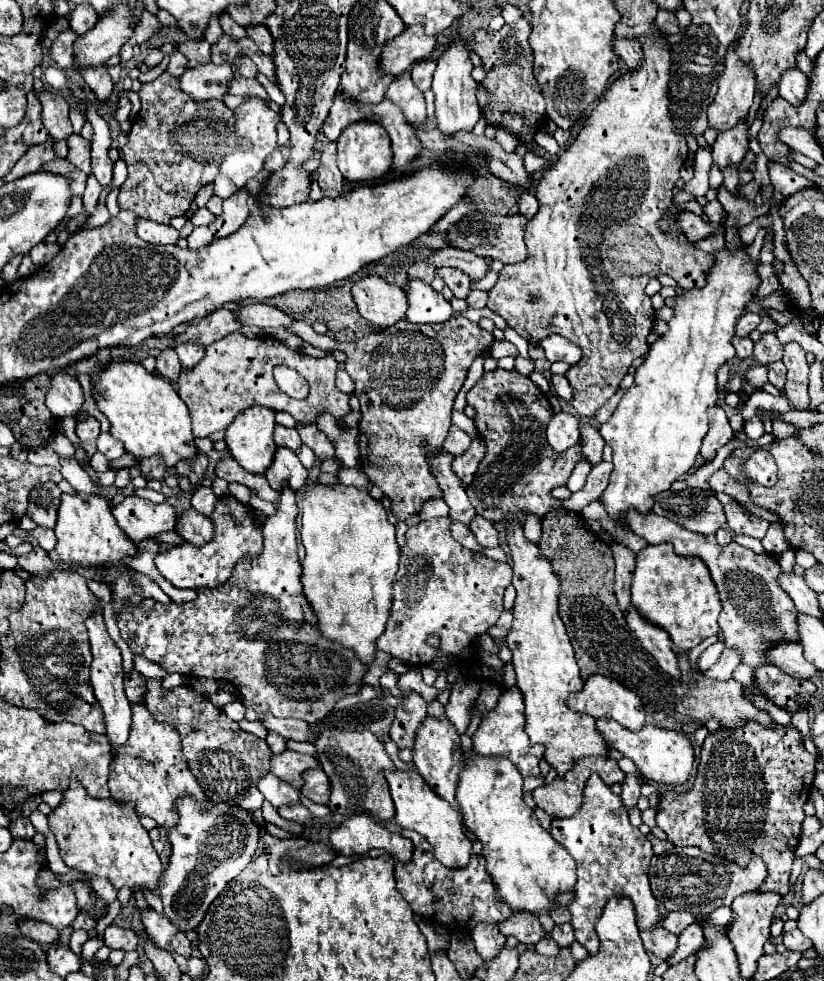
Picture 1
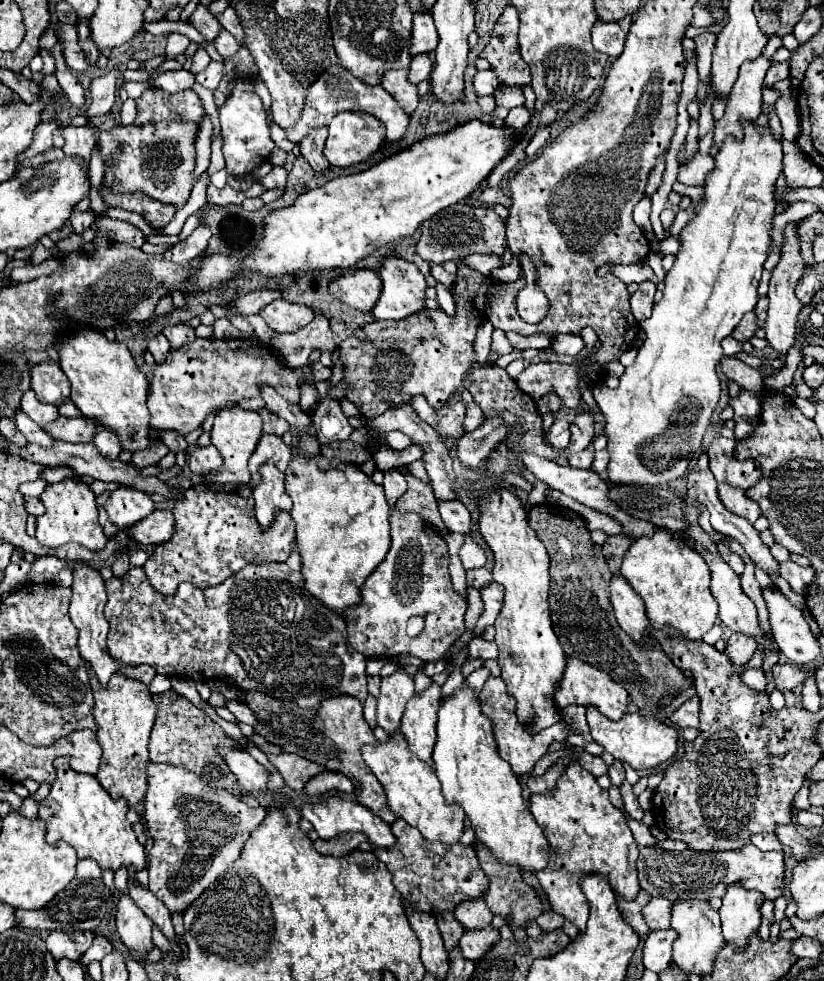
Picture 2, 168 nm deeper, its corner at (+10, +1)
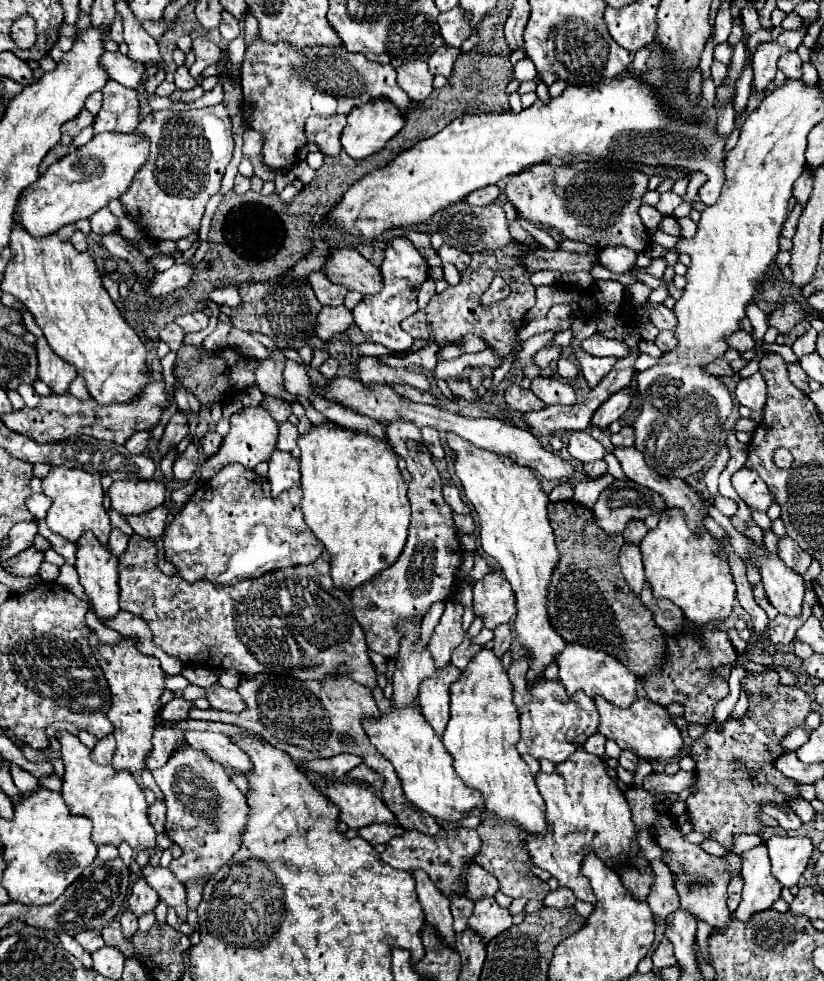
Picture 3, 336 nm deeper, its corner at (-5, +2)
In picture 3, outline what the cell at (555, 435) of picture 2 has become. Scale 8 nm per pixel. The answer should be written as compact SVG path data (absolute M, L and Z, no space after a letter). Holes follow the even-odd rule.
M574 431L570 435L568 451L570 451L572 457L576 457L582 463L598 461L598 459L604 459L604 455L606 455L604 445L600 441L596 441L594 437L590 437L588 433L584 433L584 431Z

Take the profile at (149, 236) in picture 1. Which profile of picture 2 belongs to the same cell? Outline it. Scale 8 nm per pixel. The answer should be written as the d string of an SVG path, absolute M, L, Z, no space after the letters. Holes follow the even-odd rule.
M97 216L95 224L103 234L107 234L109 238L113 238L117 242L123 242L123 244L129 244L129 246L135 246L135 248L141 248L143 242L145 242L145 234L131 222Z

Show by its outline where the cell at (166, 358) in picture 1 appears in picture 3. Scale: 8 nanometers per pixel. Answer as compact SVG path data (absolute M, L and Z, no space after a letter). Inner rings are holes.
M168 323L162 331L160 331L160 339L166 341L170 345L172 351L178 351L182 347L182 339L184 339L184 331L176 325L176 323Z

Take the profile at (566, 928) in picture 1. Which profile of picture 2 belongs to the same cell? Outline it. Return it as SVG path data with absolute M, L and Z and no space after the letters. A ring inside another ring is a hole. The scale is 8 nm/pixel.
M545 910L535 922L541 926L543 932L551 932L551 930L561 930L565 920L561 918L561 914L557 916L557 912L553 912L553 910Z

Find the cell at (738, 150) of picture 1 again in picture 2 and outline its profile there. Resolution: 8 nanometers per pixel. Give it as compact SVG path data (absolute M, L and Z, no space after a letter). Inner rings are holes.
M759 56L753 62L745 62L745 66L741 66L741 76L733 84L733 90L727 98L725 116L719 122L715 122L715 134L713 134L715 148L721 148L727 136L733 136L737 142L741 142L745 132L741 118L745 122L753 122L759 116L761 96L763 96L761 86L769 66L771 60L763 56Z

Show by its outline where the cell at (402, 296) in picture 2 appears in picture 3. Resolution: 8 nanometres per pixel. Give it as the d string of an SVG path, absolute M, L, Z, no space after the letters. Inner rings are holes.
M394 237L384 249L384 261L380 265L380 273L382 273L382 283L384 283L382 291L378 295L364 297L352 313L354 313L356 325L362 329L362 333L370 341L382 343L386 347L390 347L388 343L392 343L392 350L402 351L410 348L414 340L400 329L400 321L406 319L408 315L416 313L416 309L418 309L416 307L416 297L418 297L420 285L428 277L428 263L416 251L416 247L410 243L410 239Z

